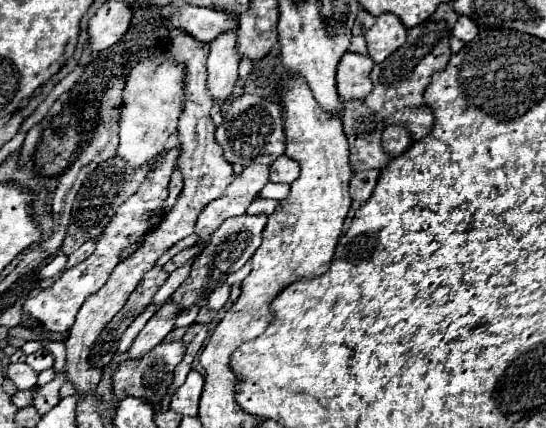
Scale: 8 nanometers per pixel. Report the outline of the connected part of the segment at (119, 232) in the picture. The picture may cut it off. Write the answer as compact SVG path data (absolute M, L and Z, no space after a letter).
M178 147L164 153L164 159L158 163L156 169L152 169L146 175L146 179L138 187L138 191L118 207L116 215L112 217L112 221L102 231L102 235L100 235L100 239L96 243L96 251L86 261L74 265L72 269L66 269L54 281L54 285L50 285L48 289L42 289L36 297L28 299L24 303L24 313L26 315L38 319L48 331L68 331L74 325L76 313L80 311L82 303L86 301L88 295L96 293L108 281L114 267L122 261L122 253L128 247L142 241L144 235L150 233L156 227L156 223L148 223L148 213L156 213L156 211L164 209L164 199L168 197L168 181L170 181L170 175L174 171L176 157L178 157Z

